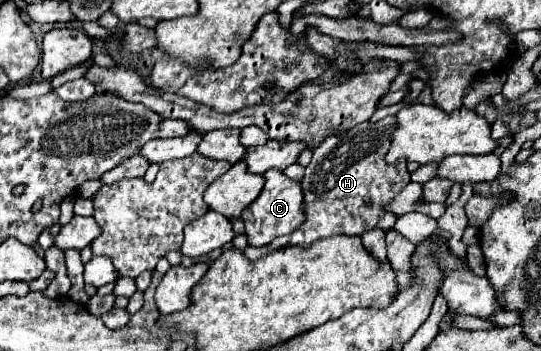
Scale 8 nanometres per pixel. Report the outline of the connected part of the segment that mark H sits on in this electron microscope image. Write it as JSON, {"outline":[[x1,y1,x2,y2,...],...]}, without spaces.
{"outline":[[385,117,377,123,363,121,353,129,337,135,329,135,315,151,311,163,305,167,305,177,301,179,303,195,305,195,305,223,301,229,293,231,287,237,275,239,267,247,251,249,249,245,243,249,247,259,257,259,267,255,273,249,285,245,311,245,321,237,331,235,361,235,367,229,391,229,395,223,395,215,385,211,383,205,391,201,411,179,407,171,407,161,387,163,385,153,391,145,395,117]]}

